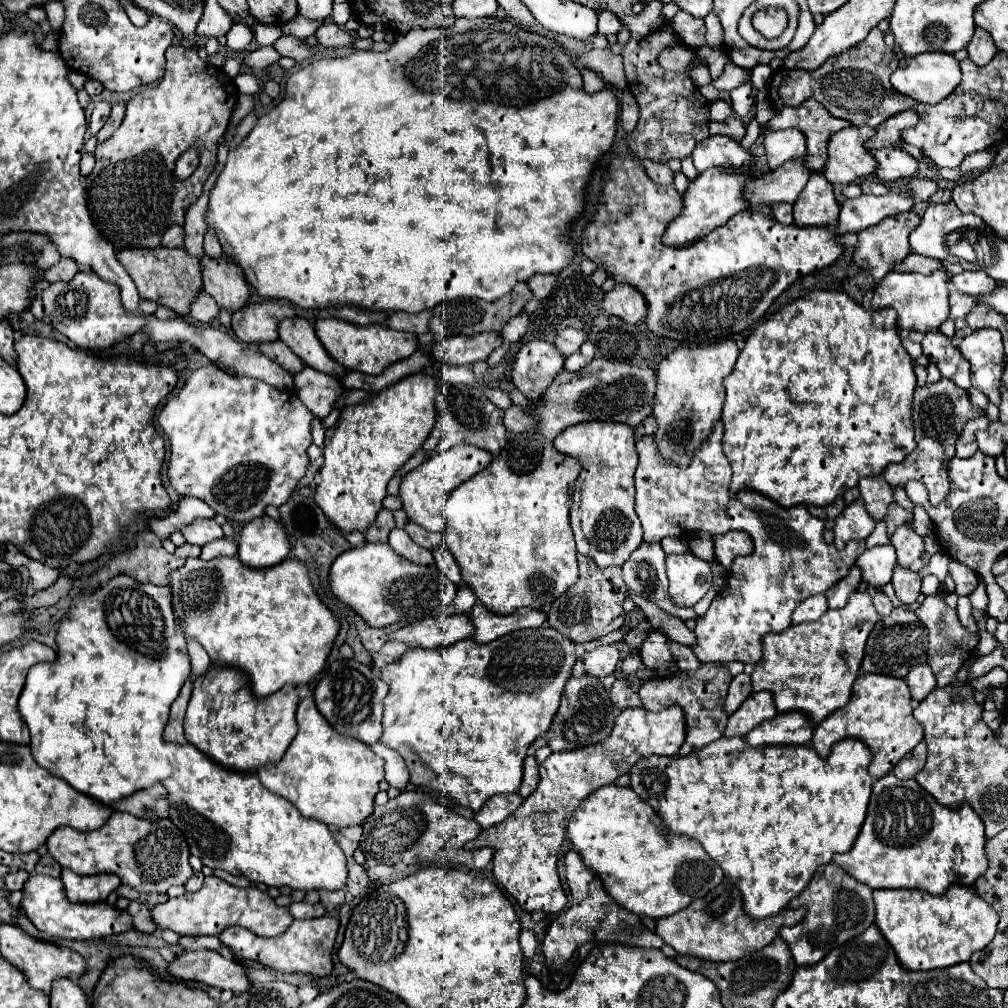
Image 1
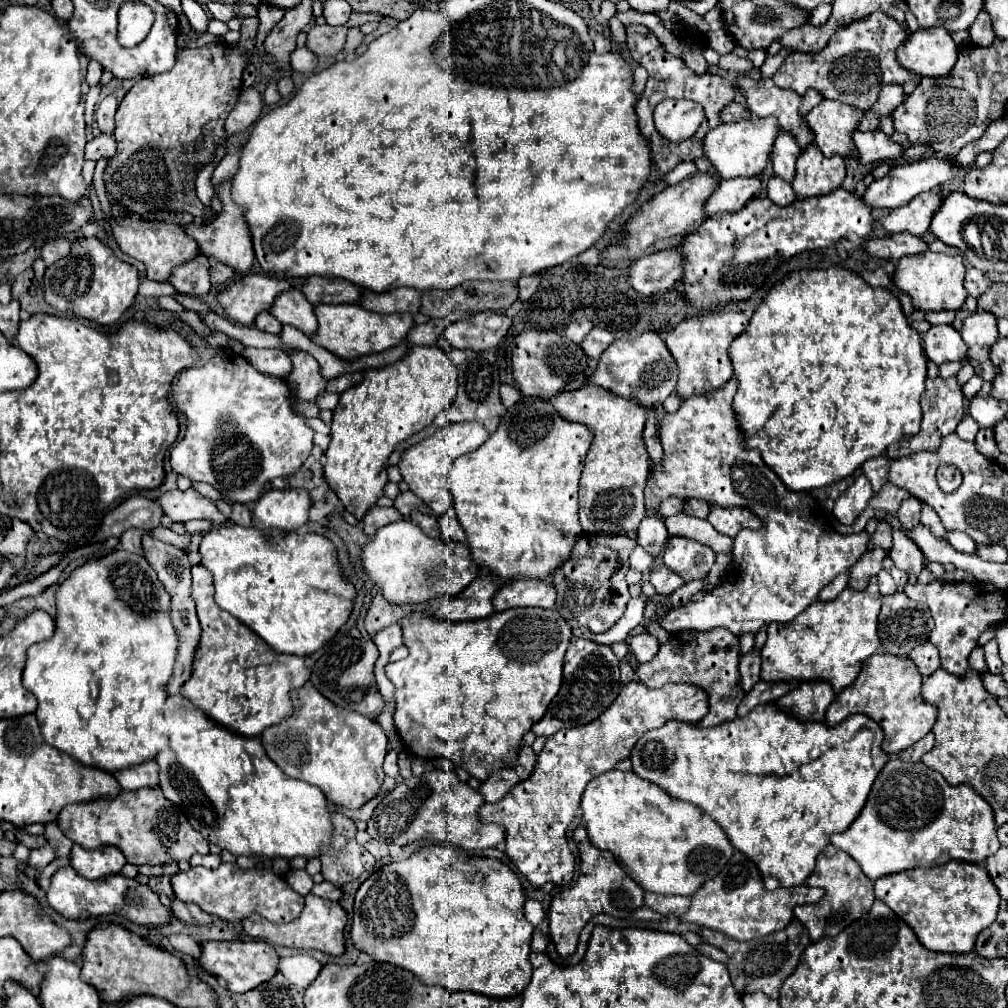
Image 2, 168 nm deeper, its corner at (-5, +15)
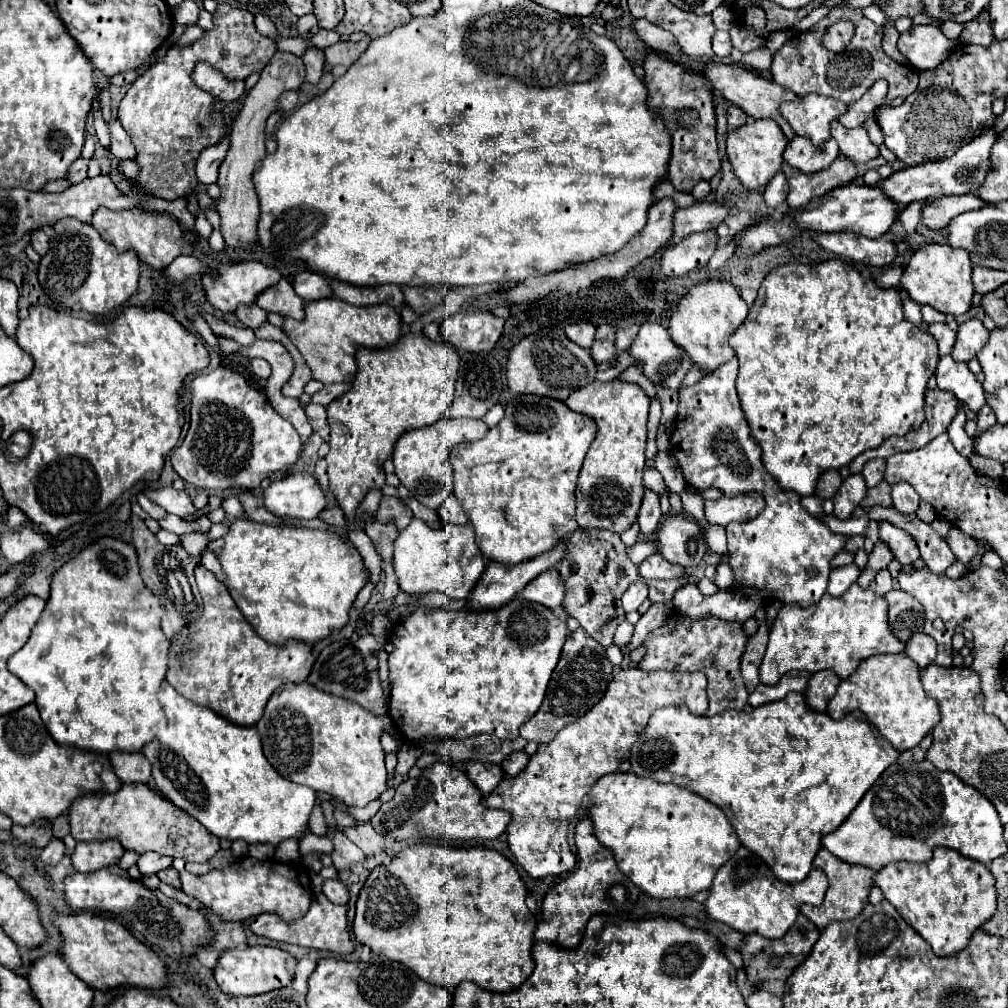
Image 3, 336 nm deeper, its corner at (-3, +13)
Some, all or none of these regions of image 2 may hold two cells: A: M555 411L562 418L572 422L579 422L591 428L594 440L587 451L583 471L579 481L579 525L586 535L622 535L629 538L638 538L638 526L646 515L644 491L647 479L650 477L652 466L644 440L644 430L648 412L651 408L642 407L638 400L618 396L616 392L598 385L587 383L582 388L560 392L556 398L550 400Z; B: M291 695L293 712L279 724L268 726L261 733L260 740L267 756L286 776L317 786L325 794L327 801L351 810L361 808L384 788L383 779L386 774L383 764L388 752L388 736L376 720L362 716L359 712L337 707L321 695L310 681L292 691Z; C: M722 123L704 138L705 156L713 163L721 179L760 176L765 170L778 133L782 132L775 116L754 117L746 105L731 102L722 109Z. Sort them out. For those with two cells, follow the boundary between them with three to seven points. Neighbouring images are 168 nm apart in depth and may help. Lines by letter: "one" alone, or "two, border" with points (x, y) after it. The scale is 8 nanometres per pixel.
A: one
B: one
C: two, border (752, 117), (737, 121), (722, 123)

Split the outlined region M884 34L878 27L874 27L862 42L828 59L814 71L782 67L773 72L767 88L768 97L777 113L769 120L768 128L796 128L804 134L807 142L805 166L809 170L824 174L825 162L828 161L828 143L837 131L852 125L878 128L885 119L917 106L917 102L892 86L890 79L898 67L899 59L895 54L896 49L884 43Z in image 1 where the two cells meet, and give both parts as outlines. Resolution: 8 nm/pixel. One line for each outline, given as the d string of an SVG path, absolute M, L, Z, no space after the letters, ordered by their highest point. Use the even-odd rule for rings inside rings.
M874 27L862 42L828 59L814 71L782 67L773 72L767 88L774 109L780 112L785 107L798 107L804 101L814 98L833 117L845 119L854 126L878 128L885 119L915 108L917 102L892 86L890 79L898 67L899 59L895 54L896 49L884 43L884 34L878 27Z
M811 98L798 107L785 107L769 120L769 130L796 128L807 142L805 166L813 172L824 174L828 161L828 143L834 133L852 126L852 123L828 114L821 103Z

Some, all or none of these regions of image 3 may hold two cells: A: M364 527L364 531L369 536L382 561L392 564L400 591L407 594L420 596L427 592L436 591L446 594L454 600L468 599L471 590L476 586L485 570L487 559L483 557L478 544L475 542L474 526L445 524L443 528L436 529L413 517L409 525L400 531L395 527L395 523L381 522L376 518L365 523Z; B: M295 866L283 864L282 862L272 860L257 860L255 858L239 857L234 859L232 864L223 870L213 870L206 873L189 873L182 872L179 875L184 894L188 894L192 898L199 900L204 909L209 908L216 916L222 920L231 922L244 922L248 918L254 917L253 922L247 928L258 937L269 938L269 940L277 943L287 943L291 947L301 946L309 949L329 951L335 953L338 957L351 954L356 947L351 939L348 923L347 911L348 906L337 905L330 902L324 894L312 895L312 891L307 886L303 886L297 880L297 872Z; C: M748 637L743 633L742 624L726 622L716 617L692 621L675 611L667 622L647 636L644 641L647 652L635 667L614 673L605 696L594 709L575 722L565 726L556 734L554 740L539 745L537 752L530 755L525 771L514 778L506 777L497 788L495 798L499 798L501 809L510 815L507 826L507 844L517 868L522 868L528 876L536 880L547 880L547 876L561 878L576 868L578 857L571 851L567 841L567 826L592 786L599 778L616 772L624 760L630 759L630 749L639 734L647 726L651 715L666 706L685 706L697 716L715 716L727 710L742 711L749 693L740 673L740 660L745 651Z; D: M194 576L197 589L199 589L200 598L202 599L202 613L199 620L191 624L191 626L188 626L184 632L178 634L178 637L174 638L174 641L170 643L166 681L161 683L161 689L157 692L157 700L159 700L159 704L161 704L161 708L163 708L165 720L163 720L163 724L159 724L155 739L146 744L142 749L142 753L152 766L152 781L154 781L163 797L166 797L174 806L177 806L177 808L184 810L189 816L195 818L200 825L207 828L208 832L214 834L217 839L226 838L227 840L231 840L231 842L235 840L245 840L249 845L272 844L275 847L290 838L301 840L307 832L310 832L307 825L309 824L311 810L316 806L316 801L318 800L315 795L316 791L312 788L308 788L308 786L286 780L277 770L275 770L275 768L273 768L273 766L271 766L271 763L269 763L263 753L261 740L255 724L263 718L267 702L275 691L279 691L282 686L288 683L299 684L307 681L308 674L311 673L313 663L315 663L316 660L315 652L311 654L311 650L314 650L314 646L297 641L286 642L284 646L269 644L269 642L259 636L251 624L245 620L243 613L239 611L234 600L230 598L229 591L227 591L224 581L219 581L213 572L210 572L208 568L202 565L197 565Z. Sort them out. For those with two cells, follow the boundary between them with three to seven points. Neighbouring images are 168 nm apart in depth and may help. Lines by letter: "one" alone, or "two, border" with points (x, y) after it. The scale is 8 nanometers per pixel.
A: two, border (398, 531), (391, 542), (391, 563)
B: two, border (313, 896), (308, 910), (292, 921), (286, 921), (274, 913), (267, 912), (254, 917)
C: two, border (635, 666), (647, 672), (701, 672), (707, 681), (706, 714)
D: two, border (165, 681), (185, 697), (196, 703), (204, 704), (229, 721), (239, 725), (254, 726)

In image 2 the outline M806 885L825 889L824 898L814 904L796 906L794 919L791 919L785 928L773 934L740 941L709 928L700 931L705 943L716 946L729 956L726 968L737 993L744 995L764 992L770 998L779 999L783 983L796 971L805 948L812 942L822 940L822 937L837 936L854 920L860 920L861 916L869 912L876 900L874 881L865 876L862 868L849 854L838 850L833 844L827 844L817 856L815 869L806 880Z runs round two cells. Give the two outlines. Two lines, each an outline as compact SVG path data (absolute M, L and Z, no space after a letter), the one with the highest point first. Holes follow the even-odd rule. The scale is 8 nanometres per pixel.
M827 844L817 856L815 869L806 880L806 885L825 889L824 898L820 902L794 908L794 918L798 918L805 926L812 942L818 942L822 937L837 936L854 920L860 920L861 916L869 912L876 900L874 881L865 876L862 868L849 854L838 850L833 844Z
M798 918L791 919L785 928L773 934L749 941L734 940L720 931L713 931L709 928L703 928L699 934L705 943L716 946L729 956L726 968L737 993L744 995L764 992L766 996L773 999L779 999L779 991L783 983L796 971L805 948L812 943L809 932Z

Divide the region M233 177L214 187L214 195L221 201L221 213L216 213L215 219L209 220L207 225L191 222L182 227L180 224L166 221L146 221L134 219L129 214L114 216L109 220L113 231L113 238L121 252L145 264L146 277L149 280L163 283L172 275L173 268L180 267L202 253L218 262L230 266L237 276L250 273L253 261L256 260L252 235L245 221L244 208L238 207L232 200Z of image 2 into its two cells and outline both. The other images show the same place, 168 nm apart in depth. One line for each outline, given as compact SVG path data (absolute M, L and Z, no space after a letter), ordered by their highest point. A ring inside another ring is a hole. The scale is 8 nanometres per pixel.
M233 177L224 180L219 186L214 187L214 195L217 195L222 206L221 213L216 213L215 219L209 220L207 225L198 225L197 222L191 222L186 224L184 229L186 234L197 242L200 253L217 259L223 265L227 264L234 270L237 276L242 276L250 273L256 257L250 228L245 221L244 208L238 207L234 200L232 200L232 182Z
M121 214L111 218L111 220L109 220L109 226L111 226L113 238L121 252L145 264L144 266L147 268L146 277L155 282L163 283L164 281L168 281L170 275L172 275L173 268L190 262L200 254L199 245L197 245L197 242L191 238L191 236L186 234L186 230L180 224L168 223L166 221L134 219L134 217L130 217L129 214Z

